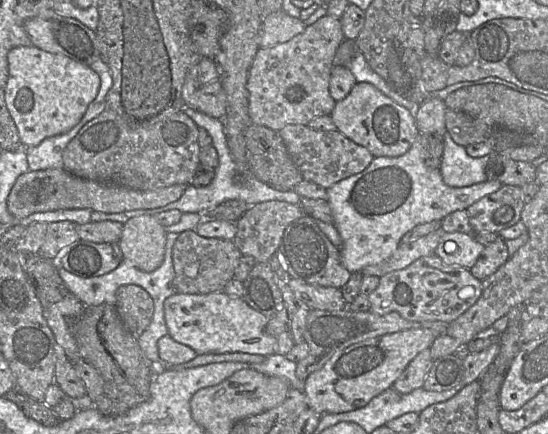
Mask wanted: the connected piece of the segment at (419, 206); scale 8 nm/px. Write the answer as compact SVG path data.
M428 96L414 110L418 135L406 153L397 157L374 157L364 171L327 189L333 224L342 239L341 262L350 273L385 261L400 245L404 234L415 226L441 221L452 212L466 210L502 186L497 181L486 180L466 187L450 187L444 183L440 169L430 166L430 140L443 138L447 133L446 110L444 100Z

